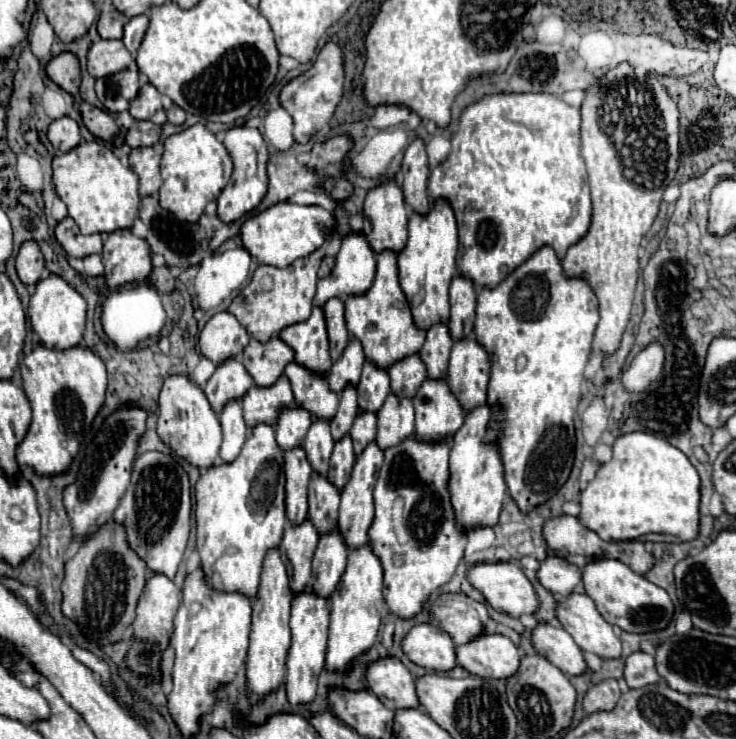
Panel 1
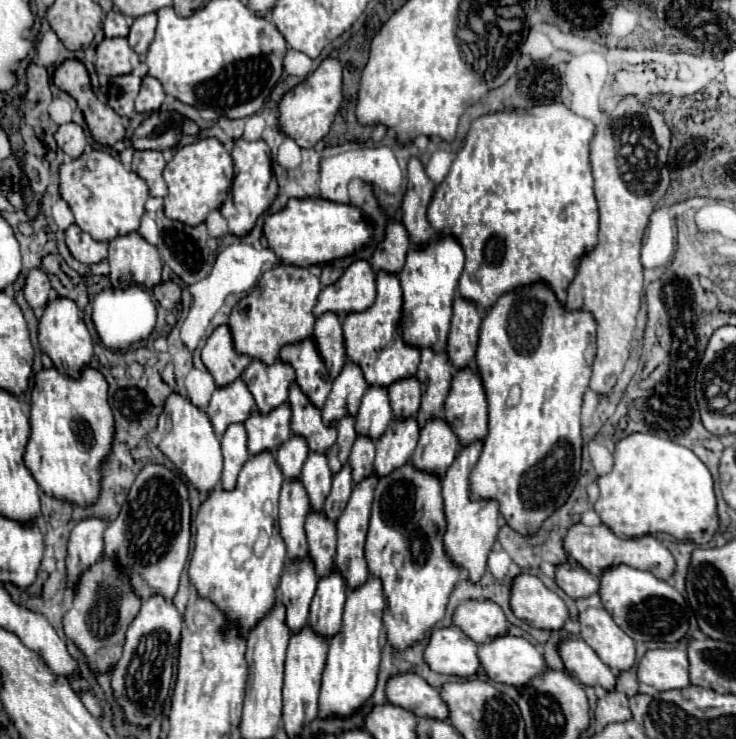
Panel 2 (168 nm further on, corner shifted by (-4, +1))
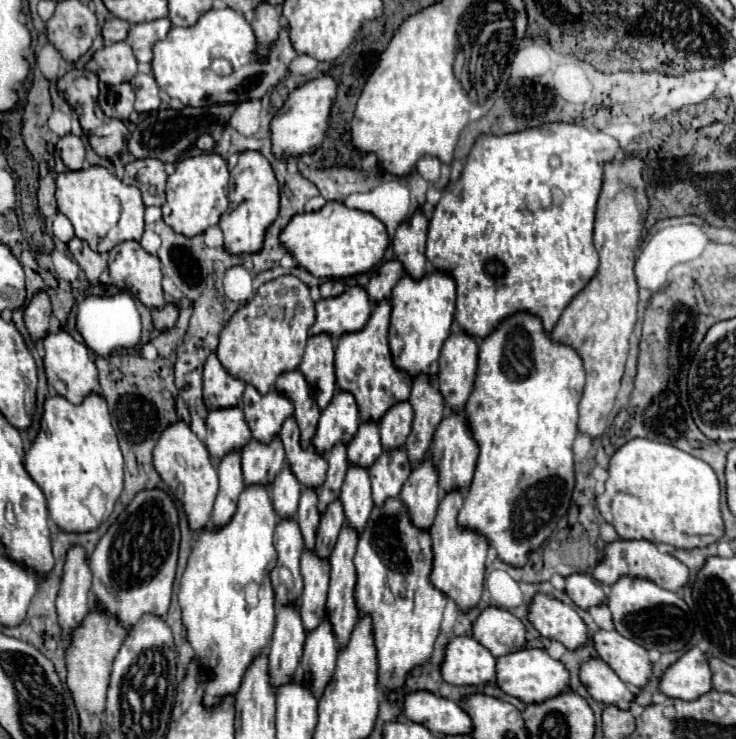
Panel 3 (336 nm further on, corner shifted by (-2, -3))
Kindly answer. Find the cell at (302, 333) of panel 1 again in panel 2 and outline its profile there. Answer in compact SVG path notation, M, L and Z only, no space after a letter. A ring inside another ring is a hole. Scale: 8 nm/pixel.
M306 339L302 343L284 347L280 351L280 361L286 361L288 365L294 367L298 385L302 385L302 391L306 393L306 397L310 397L310 401L314 401L314 405L318 405L318 409L322 409L322 405L330 393L332 381L328 377L328 371L324 367L324 361L322 361L314 341Z

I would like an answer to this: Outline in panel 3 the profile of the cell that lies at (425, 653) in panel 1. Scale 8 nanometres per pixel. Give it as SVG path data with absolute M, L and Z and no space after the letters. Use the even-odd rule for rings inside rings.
M454 637L446 645L440 673L452 685L488 685L496 677L496 659L474 637Z

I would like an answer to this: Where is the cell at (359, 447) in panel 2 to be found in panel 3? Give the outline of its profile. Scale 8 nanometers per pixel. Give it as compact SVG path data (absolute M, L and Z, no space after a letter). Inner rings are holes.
M360 465L348 467L342 493L340 493L340 501L344 505L346 519L352 521L356 529L364 529L370 517L372 505L374 505L370 497L370 475L366 467L360 467Z

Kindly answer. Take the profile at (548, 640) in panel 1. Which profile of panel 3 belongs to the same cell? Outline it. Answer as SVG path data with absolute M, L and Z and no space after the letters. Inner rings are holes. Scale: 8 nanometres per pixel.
M592 657L580 665L580 681L588 689L594 701L604 705L616 705L628 709L634 693L624 681L598 657Z

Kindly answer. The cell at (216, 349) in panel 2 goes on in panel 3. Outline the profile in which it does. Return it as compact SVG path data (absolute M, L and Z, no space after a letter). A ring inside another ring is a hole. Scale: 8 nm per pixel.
M210 353L204 363L204 403L208 409L216 409L216 405L238 405L244 381L230 375L216 353Z

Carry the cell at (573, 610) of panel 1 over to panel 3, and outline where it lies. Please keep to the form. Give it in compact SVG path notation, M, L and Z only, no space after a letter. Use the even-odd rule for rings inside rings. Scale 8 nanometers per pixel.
M598 629L592 639L600 659L604 659L624 683L634 689L642 689L648 683L648 677L652 675L652 663L644 647L626 639L616 629Z

